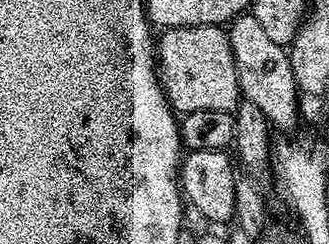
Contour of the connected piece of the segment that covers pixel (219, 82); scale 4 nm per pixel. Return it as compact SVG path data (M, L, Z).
M215 24L190 28L166 28L160 33L155 56L159 61L159 79L169 107L174 113L197 110L219 110L232 113L243 97L231 54L229 33Z

